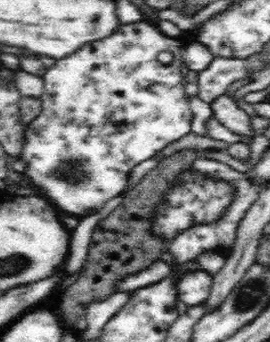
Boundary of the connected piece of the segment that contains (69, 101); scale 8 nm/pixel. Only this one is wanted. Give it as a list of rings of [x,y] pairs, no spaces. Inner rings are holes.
[[[144,19],[135,24],[121,24],[111,36],[55,60],[42,77],[41,112],[26,127],[25,144],[19,157],[27,164],[23,176],[28,176],[29,184],[40,188],[50,202],[54,200],[64,210],[61,213],[84,217],[88,211],[121,194],[136,164],[191,132],[193,114],[180,70],[184,46],[181,38],[165,36],[156,25]],[[162,51],[172,52],[173,61],[160,63],[158,54]]]

